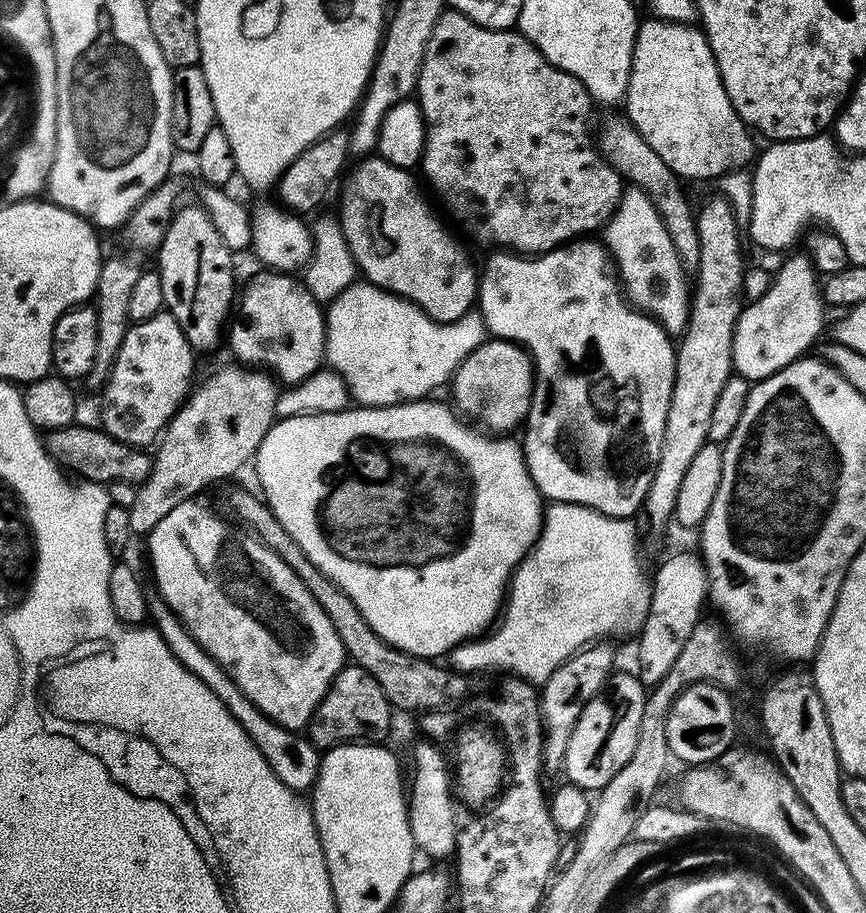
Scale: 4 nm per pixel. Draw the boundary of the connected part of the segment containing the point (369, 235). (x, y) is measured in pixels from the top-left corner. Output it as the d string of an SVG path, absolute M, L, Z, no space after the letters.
M378 154L361 159L357 164L360 165L347 173L342 184L344 193L340 196L338 223L349 244L359 275L369 284L377 284L395 296L419 304L429 318L440 324L449 324L462 318L462 314L473 311L478 300L477 269L472 269L463 246L450 233L444 232L439 218L432 213L424 197L425 189L421 181L416 181L409 169L394 166Z

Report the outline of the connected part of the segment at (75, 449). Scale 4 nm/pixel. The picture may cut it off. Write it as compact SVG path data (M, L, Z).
M77 422L65 428L53 428L43 437L43 441L49 456L61 469L69 473L77 472L80 475L77 477L93 484L139 486L152 473L152 456L144 448L135 448L118 442L99 427L87 428L83 422Z

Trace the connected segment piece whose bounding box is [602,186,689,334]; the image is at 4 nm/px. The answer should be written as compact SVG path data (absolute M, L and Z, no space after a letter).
M625 187L624 194L620 198L620 205L602 229L602 243L615 263L625 297L641 312L655 316L670 334L683 333L684 327L688 325L689 305L687 303L676 304L676 296L680 296L684 292L683 286L676 284L676 279L682 276L680 259L674 250L674 242L670 242L670 234L658 214L658 210L641 188Z

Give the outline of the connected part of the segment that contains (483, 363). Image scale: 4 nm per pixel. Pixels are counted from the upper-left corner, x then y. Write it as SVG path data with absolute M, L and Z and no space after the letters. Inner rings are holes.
M488 338L460 363L453 374L451 403L461 417L475 422L481 429L492 434L512 434L516 427L517 431L527 421L535 385L536 370L528 351L513 340Z

